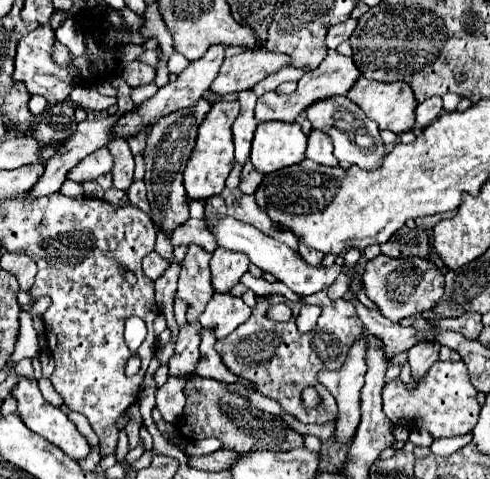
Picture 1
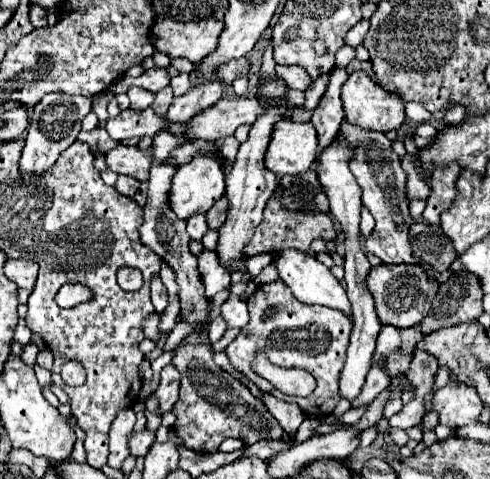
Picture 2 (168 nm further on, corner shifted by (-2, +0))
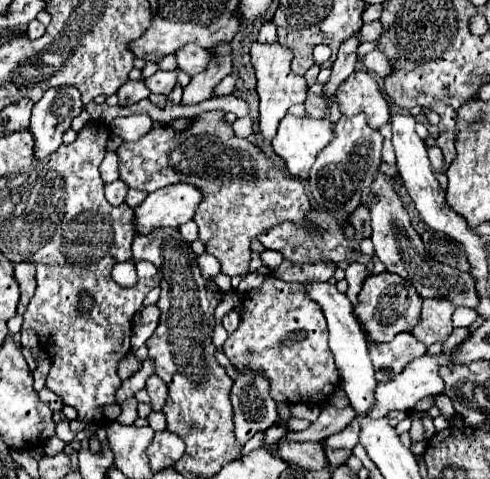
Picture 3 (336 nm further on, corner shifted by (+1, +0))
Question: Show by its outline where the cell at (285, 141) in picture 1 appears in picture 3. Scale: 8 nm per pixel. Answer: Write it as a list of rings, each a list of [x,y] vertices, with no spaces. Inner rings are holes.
[[[288,114],[272,138],[272,148],[286,162],[292,176],[308,180],[310,166],[330,140],[334,140],[334,124],[328,118],[316,120],[308,114],[302,118]]]

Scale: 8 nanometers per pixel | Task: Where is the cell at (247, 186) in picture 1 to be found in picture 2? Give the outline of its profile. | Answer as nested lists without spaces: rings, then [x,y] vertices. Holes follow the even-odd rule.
[[[273,80],[273,82],[265,82],[259,90],[259,96],[263,98],[263,104],[267,106],[265,114],[261,114],[257,118],[257,122],[251,126],[249,132],[249,140],[241,144],[237,160],[233,164],[233,168],[227,174],[227,188],[225,188],[225,196],[229,198],[229,216],[225,220],[225,224],[219,228],[219,244],[217,244],[217,256],[219,256],[219,264],[231,272],[231,266],[241,262],[245,258],[243,248],[249,244],[249,238],[253,238],[253,230],[259,226],[261,218],[263,218],[263,210],[267,200],[271,198],[271,194],[277,188],[277,176],[273,172],[269,172],[263,166],[263,156],[265,156],[265,148],[269,146],[269,138],[271,138],[271,130],[273,124],[281,118],[281,112],[285,110],[285,82],[283,80]]]

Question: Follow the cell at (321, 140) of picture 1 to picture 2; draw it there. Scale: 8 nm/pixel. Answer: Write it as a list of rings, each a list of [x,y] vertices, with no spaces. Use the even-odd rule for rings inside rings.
[[[335,68],[333,74],[331,74],[327,92],[323,94],[319,106],[313,110],[311,124],[317,130],[319,150],[325,150],[325,146],[329,146],[329,142],[333,142],[341,122],[345,120],[345,112],[343,112],[339,94],[341,94],[341,86],[347,80],[347,76],[349,74],[345,72],[345,68]]]

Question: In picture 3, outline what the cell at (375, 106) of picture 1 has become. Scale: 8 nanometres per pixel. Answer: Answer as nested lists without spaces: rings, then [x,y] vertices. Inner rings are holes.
[[[354,72],[336,90],[336,100],[344,116],[366,114],[372,128],[380,128],[390,122],[390,104],[384,100],[378,84],[368,72]]]

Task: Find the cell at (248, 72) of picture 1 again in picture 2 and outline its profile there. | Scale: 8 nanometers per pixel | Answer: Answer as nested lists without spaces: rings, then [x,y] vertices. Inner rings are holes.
[[[237,58],[237,60],[229,60],[227,64],[219,66],[217,70],[217,80],[223,82],[225,86],[231,86],[235,78],[241,78],[241,76],[249,76],[249,68],[251,68],[251,62],[247,58]]]

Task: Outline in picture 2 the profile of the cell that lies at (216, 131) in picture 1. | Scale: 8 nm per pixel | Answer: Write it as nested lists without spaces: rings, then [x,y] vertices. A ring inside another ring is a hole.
[[[197,154],[197,158],[177,168],[177,174],[173,176],[169,204],[179,218],[187,220],[193,214],[205,214],[213,206],[213,202],[217,202],[217,198],[221,198],[223,194],[225,194],[225,174],[223,174],[219,156],[217,154]]]

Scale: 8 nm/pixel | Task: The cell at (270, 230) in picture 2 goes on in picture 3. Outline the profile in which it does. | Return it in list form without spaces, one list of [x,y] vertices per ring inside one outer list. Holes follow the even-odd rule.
[[[224,110],[190,118],[186,130],[156,126],[136,142],[122,142],[116,152],[120,156],[120,180],[128,188],[150,194],[170,184],[188,182],[202,190],[204,198],[192,220],[198,224],[206,252],[220,260],[222,272],[230,278],[248,274],[252,238],[284,220],[300,226],[310,210],[304,184],[274,166],[258,146],[236,138],[224,120]]]

